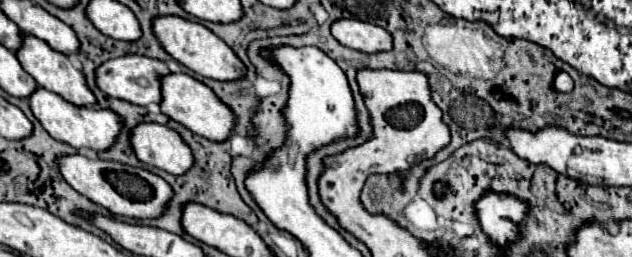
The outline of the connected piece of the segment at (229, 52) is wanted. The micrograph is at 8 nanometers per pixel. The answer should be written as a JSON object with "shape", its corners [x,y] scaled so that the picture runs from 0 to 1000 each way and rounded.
{"shape":[[[252,66],[242,82],[242,128],[248,136],[252,167],[274,230],[280,230],[286,253],[299,261],[302,276],[321,300],[340,315],[375,315],[391,292],[391,261],[369,206],[369,191],[318,89],[305,89],[286,66]]]}

